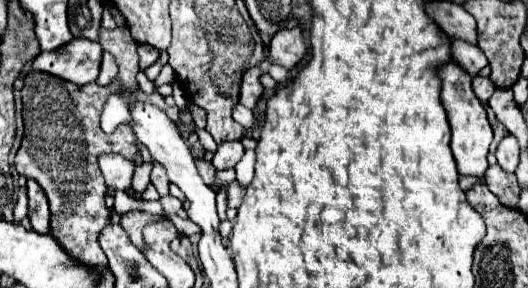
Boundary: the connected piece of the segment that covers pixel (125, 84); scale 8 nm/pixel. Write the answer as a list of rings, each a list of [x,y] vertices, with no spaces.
[[[116,27],[114,31],[100,29],[100,44],[118,63],[118,75],[110,85],[74,85],[70,81],[46,75],[40,71],[30,71],[24,77],[22,105],[24,105],[24,139],[16,153],[16,171],[28,179],[34,179],[44,187],[50,203],[50,235],[58,239],[58,245],[78,263],[94,269],[108,269],[108,259],[98,247],[98,235],[108,225],[110,211],[106,209],[106,185],[98,155],[120,153],[122,157],[134,161],[140,155],[136,145],[136,135],[130,127],[122,125],[118,131],[106,135],[100,127],[100,115],[110,93],[126,95],[126,99],[136,101],[138,81],[138,43],[132,39],[128,27]]]

